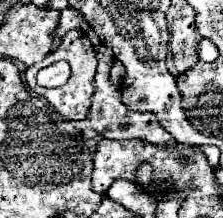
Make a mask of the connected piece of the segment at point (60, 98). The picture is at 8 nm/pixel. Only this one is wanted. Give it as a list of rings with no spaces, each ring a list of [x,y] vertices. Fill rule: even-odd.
[[[69,30],[63,38],[61,38],[60,47],[53,53],[49,53],[42,61],[33,64],[27,68],[25,72],[25,80],[27,86],[31,90],[35,90],[39,96],[47,98],[49,104],[67,120],[83,120],[87,116],[87,110],[91,106],[91,94],[93,94],[93,76],[97,70],[97,60],[95,60],[95,50],[89,44],[89,38],[85,32],[81,30]],[[64,60],[68,62],[71,68],[71,75],[67,84],[63,84],[61,88],[41,88],[35,82],[35,74],[37,74],[37,65],[49,65],[51,63]]]

